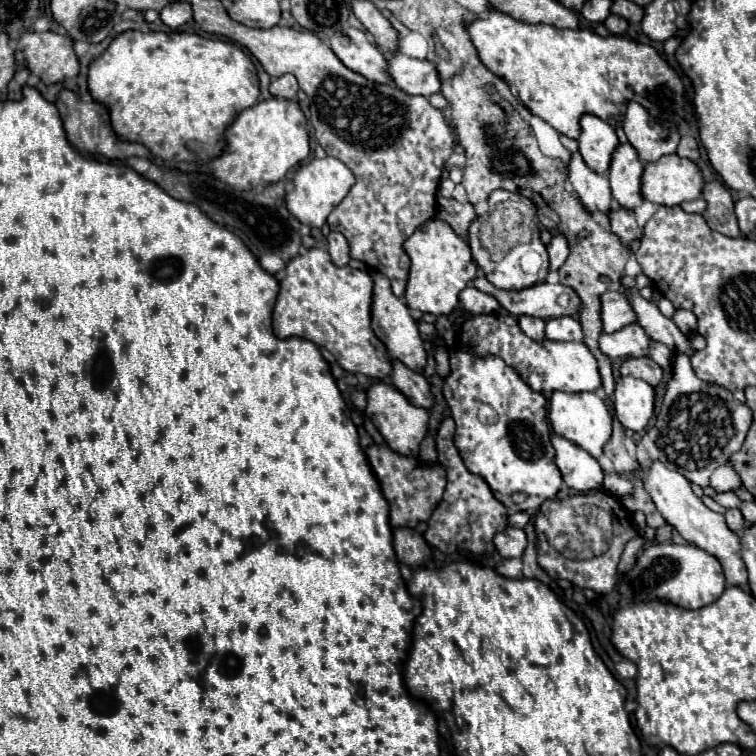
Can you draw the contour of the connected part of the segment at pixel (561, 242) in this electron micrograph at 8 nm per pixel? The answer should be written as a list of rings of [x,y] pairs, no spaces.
[[[556,234],[552,238],[552,242],[548,244],[548,256],[550,256],[550,270],[558,270],[566,258],[570,254],[570,248],[568,248],[568,240],[564,238],[564,234]]]

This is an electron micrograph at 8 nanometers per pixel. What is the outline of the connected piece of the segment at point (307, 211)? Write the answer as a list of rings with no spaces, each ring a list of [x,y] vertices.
[[[326,156],[322,160],[314,158],[314,160],[302,164],[296,170],[294,184],[296,184],[294,192],[286,194],[286,206],[288,206],[290,214],[296,216],[302,224],[308,224],[312,228],[322,228],[326,224],[328,214],[346,198],[346,194],[354,186],[354,174],[344,162],[340,162],[332,156]]]

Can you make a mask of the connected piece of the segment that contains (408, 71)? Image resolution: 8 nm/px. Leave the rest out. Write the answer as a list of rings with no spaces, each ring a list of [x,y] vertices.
[[[396,52],[396,56],[388,54],[390,74],[394,78],[394,84],[412,96],[432,96],[440,92],[442,82],[440,74],[436,70],[436,64],[430,60],[416,60],[408,58],[402,52]]]

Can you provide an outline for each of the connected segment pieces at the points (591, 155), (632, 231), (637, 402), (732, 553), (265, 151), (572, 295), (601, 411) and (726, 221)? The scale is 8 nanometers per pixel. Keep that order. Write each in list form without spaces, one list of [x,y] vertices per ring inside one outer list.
[[[590,114],[582,116],[580,126],[582,134],[578,136],[578,142],[580,142],[582,160],[596,174],[606,174],[610,170],[612,154],[620,144],[614,128],[608,122],[600,120],[598,116]]]
[[[614,206],[608,214],[610,218],[610,226],[612,226],[612,232],[620,238],[622,244],[626,244],[630,250],[634,248],[634,242],[640,240],[642,236],[642,228],[636,224],[636,218],[634,218],[634,212],[630,210],[624,210],[620,206]]]
[[[622,376],[614,390],[616,418],[624,428],[644,430],[654,414],[654,388],[638,378]]]
[[[654,462],[652,470],[644,472],[642,484],[648,490],[648,494],[652,496],[654,504],[656,504],[658,512],[664,516],[664,520],[670,526],[674,526],[686,542],[692,542],[692,544],[700,546],[702,550],[710,552],[712,556],[716,556],[720,560],[728,584],[732,584],[732,586],[746,586],[748,584],[746,566],[744,566],[744,560],[740,556],[740,552],[742,552],[740,536],[728,528],[722,514],[712,512],[710,508],[704,506],[704,502],[692,492],[690,482],[682,474],[676,474],[674,470],[668,470],[666,466],[660,466],[660,462]]]
[[[270,98],[264,100],[248,110],[244,110],[234,124],[226,130],[226,140],[228,140],[228,148],[224,150],[224,154],[220,158],[216,158],[214,162],[210,162],[208,166],[214,170],[214,176],[226,184],[230,184],[236,190],[250,190],[252,186],[268,186],[268,184],[276,184],[280,182],[290,168],[294,168],[296,164],[300,164],[302,160],[306,160],[310,156],[310,136],[308,136],[308,128],[306,128],[306,116],[298,104],[298,100],[284,100],[284,98]]]
[[[482,274],[472,282],[474,288],[492,294],[510,314],[514,316],[534,316],[552,320],[552,318],[562,318],[562,316],[578,316],[582,302],[580,296],[576,294],[574,288],[564,286],[564,284],[536,284],[530,286],[528,290],[500,290],[492,286]]]
[[[554,392],[550,398],[550,408],[548,408],[548,420],[552,424],[552,430],[574,442],[576,446],[584,448],[592,458],[600,458],[604,452],[604,446],[610,440],[612,434],[612,416],[606,408],[606,404],[594,394],[594,392],[580,392],[580,394],[570,394],[570,392]]]
[[[706,182],[704,200],[708,202],[708,208],[702,216],[708,222],[708,226],[724,236],[740,238],[742,232],[734,216],[734,202],[730,192],[720,182]]]

